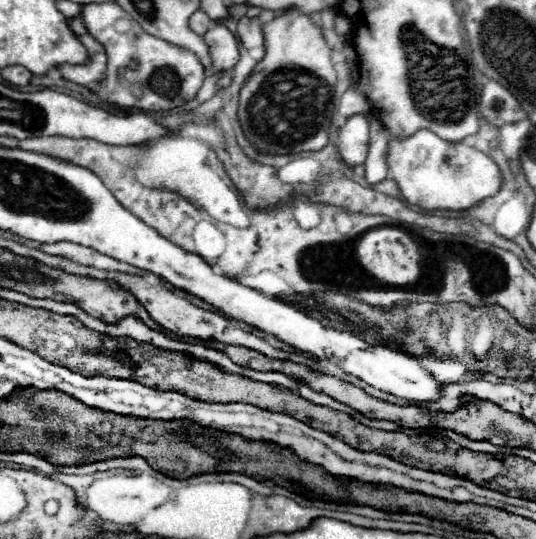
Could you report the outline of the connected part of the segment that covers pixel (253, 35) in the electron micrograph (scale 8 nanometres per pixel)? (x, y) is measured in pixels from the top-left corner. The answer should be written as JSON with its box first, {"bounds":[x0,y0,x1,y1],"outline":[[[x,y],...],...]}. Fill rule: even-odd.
{"bounds":[238,18,264,48],"outline":[[[240,18],[238,20],[238,38],[244,48],[256,48],[264,44],[262,36],[262,22],[258,18]]]}

